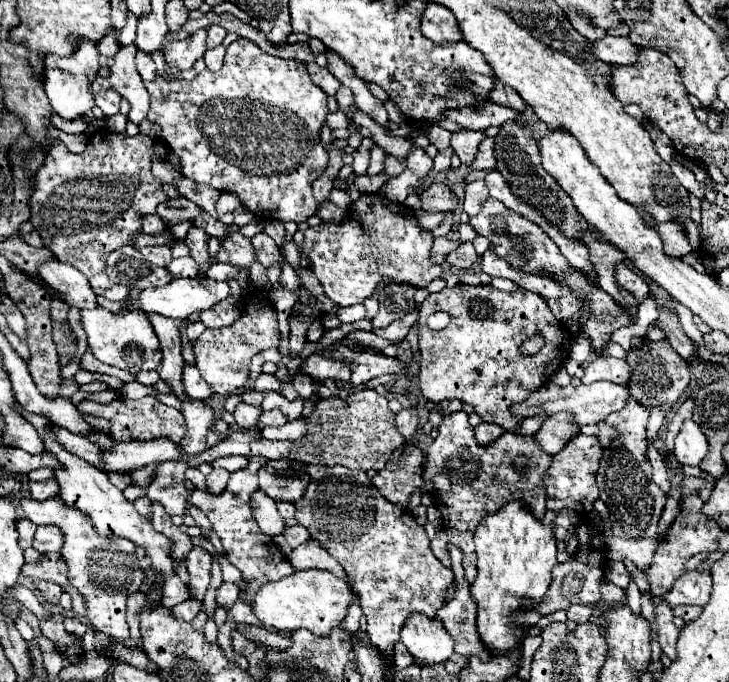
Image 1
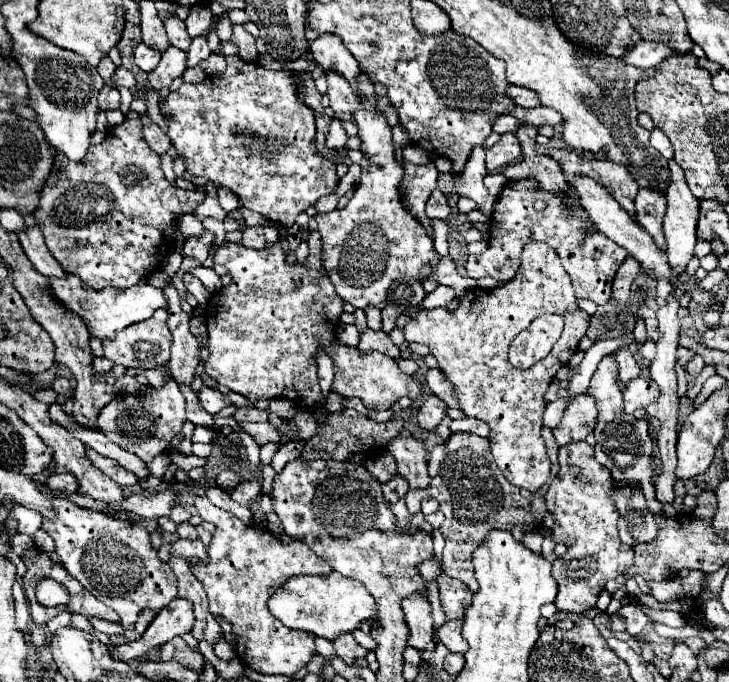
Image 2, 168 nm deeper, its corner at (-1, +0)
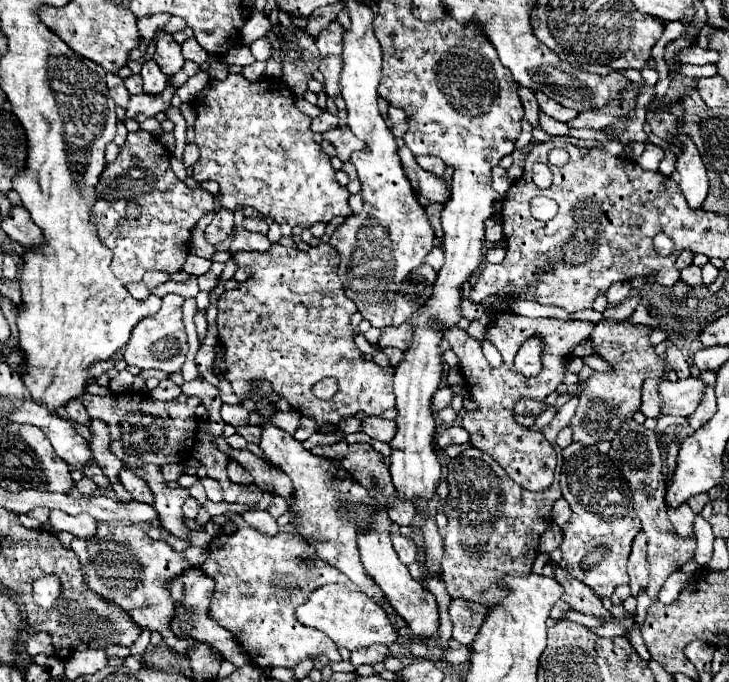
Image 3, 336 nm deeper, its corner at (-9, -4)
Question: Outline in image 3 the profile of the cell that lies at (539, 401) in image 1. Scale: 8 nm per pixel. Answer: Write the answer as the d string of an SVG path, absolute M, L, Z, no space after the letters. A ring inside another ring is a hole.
M687 378L679 382L663 380L659 384L661 398L661 414L673 416L689 416L697 408L705 384L699 378Z

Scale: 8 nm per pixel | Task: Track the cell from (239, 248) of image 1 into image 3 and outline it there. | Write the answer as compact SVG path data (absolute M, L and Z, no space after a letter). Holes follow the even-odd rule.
M273 242L267 252L235 252L233 262L237 264L237 268L251 270L251 276L235 290L223 292L223 296L219 298L217 328L219 340L225 348L223 376L231 382L233 392L241 402L269 396L269 392L263 392L259 386L255 386L255 382L269 382L271 394L285 398L295 410L315 418L319 426L323 426L325 422L337 424L341 418L355 416L357 412L365 412L367 416L381 416L385 410L395 408L395 368L383 368L375 362L361 360L361 352L357 352L357 346L353 342L349 320L357 312L357 306L341 290L341 282L337 278L339 254L331 244L321 242L303 252L299 248L287 248L279 242ZM327 376L333 376L339 384L339 390L331 402L313 396L313 384Z

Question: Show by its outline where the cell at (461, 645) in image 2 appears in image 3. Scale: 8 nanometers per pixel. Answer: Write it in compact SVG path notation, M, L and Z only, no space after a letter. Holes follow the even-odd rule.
M451 638L449 640L449 652L447 652L447 662L451 662L451 664L465 664L467 660L469 660L469 654L471 654L471 650L469 650L469 646L465 646L465 644L461 644L461 642L457 642L455 638Z

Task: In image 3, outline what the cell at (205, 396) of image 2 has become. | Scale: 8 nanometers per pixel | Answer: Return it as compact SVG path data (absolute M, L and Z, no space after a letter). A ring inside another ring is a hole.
M223 404L221 406L221 418L233 426L241 426L241 424L249 424L249 410L243 404Z

